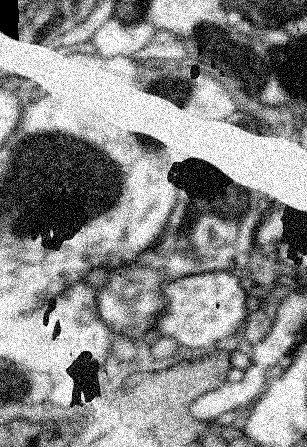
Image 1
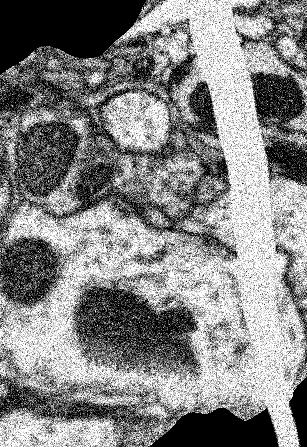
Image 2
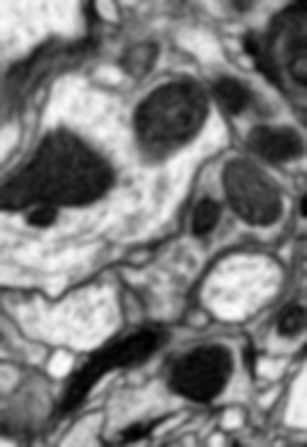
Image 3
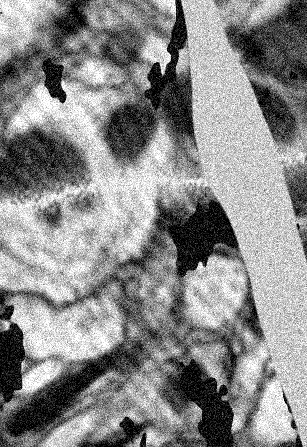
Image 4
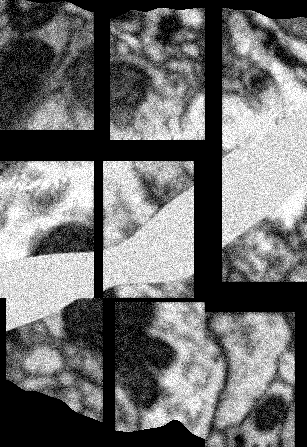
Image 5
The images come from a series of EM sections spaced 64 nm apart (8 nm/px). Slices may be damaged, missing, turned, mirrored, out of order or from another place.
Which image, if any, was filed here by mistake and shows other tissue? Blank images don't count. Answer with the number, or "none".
none

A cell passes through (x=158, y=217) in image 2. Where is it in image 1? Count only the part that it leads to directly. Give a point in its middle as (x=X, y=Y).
(x=97, y=278)

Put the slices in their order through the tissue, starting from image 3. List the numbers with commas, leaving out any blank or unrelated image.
3, 2, 4, 5, 1

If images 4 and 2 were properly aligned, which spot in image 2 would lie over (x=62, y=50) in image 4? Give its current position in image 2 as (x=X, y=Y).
(x=19, y=397)

